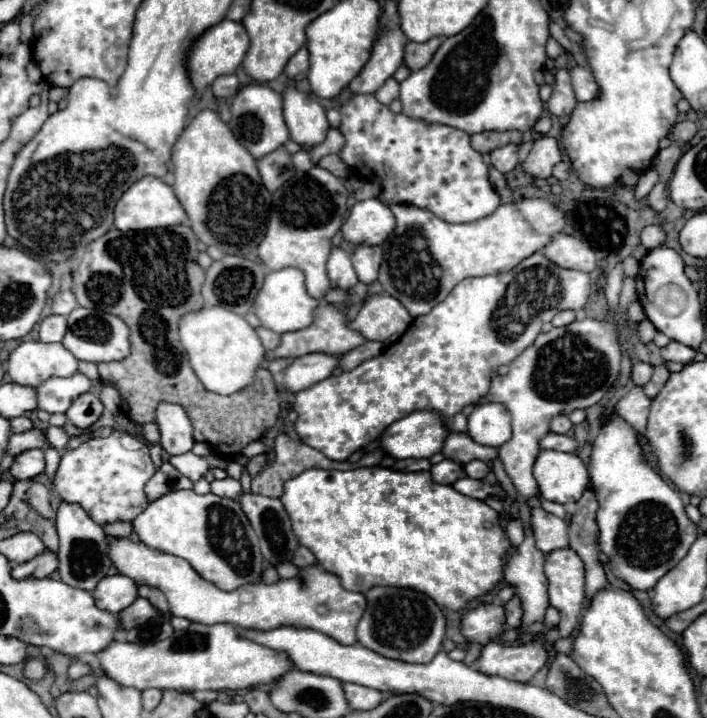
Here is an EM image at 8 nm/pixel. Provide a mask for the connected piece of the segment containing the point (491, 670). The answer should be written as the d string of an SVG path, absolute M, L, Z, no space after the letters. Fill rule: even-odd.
M550 607L544 619L544 629L540 633L540 639L514 647L490 641L482 649L482 655L478 659L478 669L486 675L500 675L512 681L528 683L532 675L536 675L548 661L548 649L546 649L548 643L544 635L558 623L560 623L560 613L554 607Z

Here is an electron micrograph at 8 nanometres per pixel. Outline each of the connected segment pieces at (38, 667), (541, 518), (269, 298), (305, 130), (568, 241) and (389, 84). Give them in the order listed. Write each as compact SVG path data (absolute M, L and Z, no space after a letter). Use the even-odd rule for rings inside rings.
M28 657L26 659L26 663L24 663L24 677L26 679L42 681L44 673L46 673L46 667L44 667L44 663L40 659L36 659L36 657Z
M534 507L530 513L530 529L536 539L536 547L542 553L568 547L568 525L564 519L558 519L540 507Z
M280 269L266 275L266 281L254 301L254 315L262 321L262 327L282 335L308 327L312 323L312 313L316 311L316 305L320 305L320 301L308 295L304 285L304 273L300 273L300 269Z
M292 87L284 91L284 119L286 119L286 125L290 129L290 139L302 147L316 147L316 145L324 143L326 133L330 129L324 107L314 97L310 97L308 93L296 91Z
M556 235L544 249L542 253L556 265L564 269L578 269L584 273L594 271L596 265L596 255L590 249L586 241L580 241L578 237L572 235Z
M388 79L388 81L374 93L374 97L376 97L380 103L390 105L390 103L398 97L398 83L396 83L394 79Z

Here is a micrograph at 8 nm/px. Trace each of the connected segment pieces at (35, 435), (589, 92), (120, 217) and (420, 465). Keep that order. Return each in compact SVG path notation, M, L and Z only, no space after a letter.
M32 429L32 431L26 431L26 433L20 433L20 435L12 435L10 441L8 441L8 449L6 453L16 457L28 449L34 449L34 447L40 447L44 449L48 443L46 443L46 437L40 429Z
M574 67L570 71L572 75L572 85L574 85L574 93L576 93L576 99L580 103L586 103L586 101L592 101L598 97L600 93L600 87L596 85L596 79L592 75L590 69L584 69L584 67Z
M150 175L142 177L132 187L128 187L114 207L114 227L120 231L144 231L156 227L172 227L180 223L188 223L188 217L182 205L178 203L172 187L166 185L162 179Z
M402 459L394 463L396 471L428 471L430 461L428 459Z

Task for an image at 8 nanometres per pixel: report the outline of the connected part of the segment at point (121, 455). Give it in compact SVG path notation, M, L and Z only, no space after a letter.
M112 431L106 439L84 441L78 449L66 451L54 477L54 491L68 503L78 503L98 525L112 521L132 521L146 507L144 485L156 473L148 453L148 445L134 435Z

